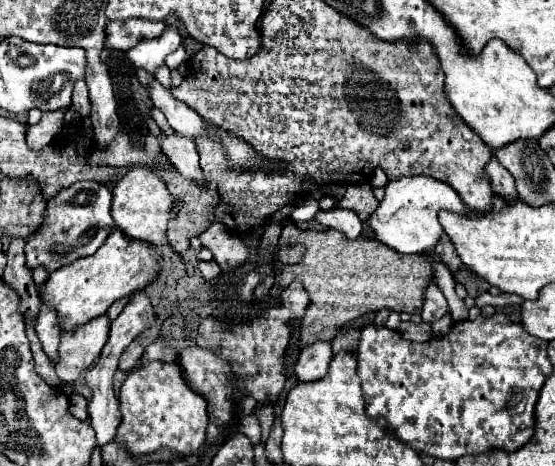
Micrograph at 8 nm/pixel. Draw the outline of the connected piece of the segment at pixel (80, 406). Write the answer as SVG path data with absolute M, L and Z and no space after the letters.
M72 395L70 397L70 411L76 415L76 419L80 417L80 419L84 419L84 417L88 417L88 413L86 413L86 399L82 397L82 395Z

